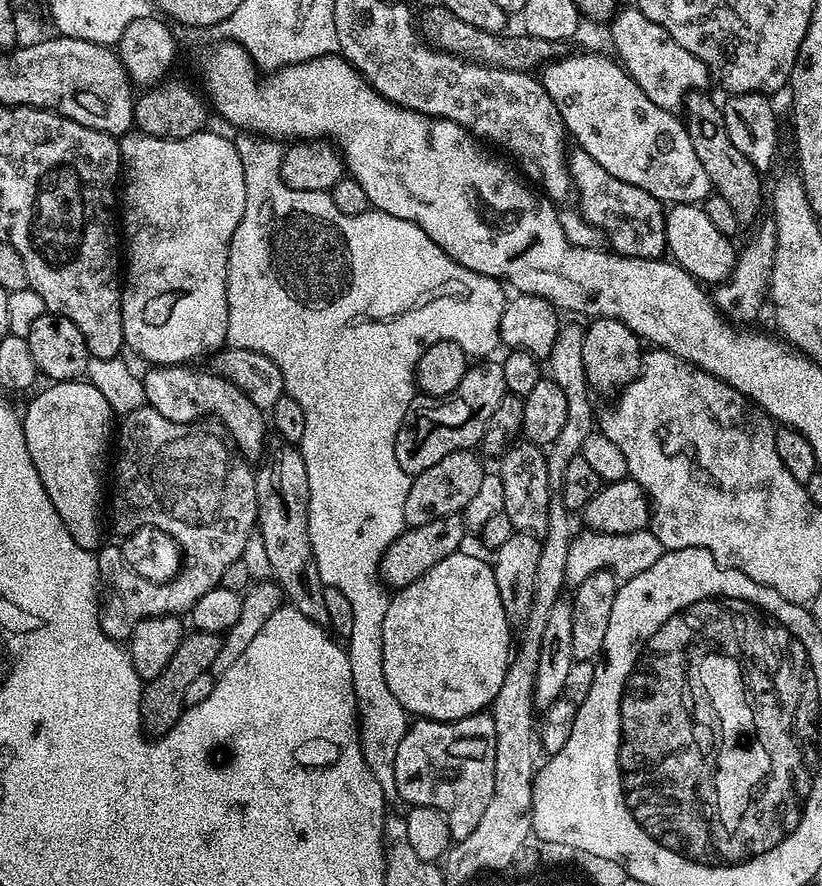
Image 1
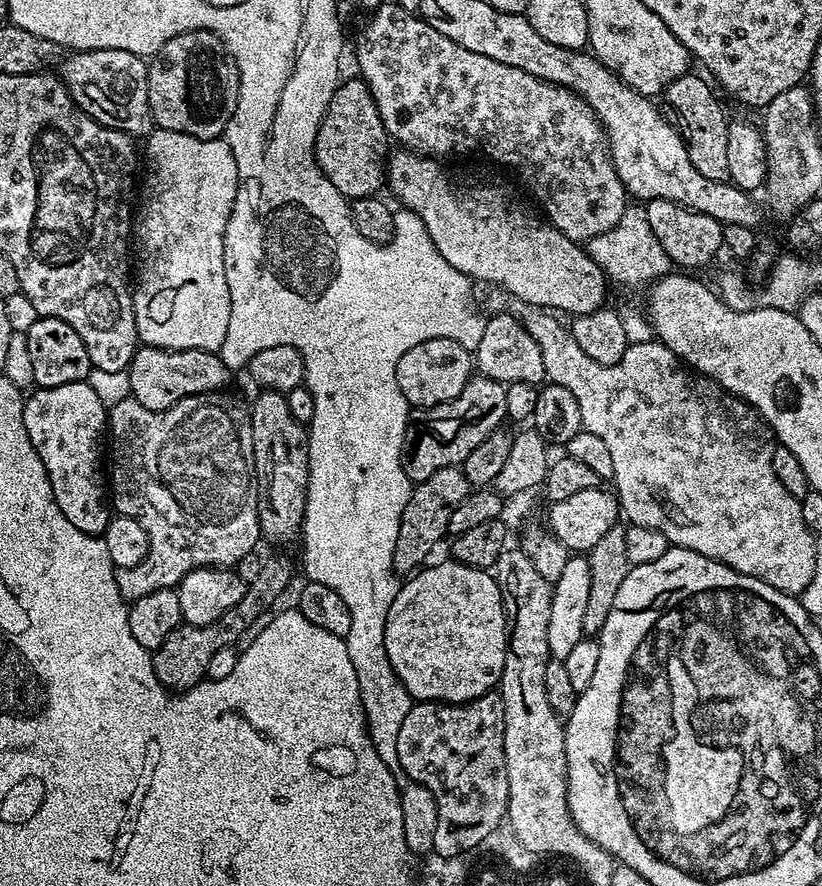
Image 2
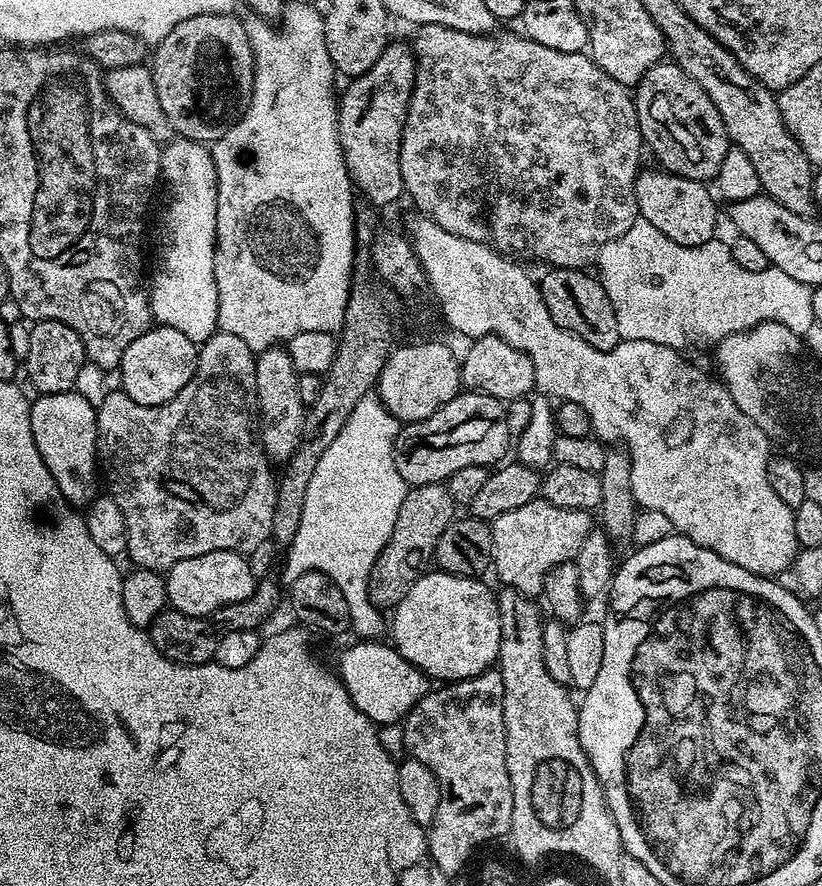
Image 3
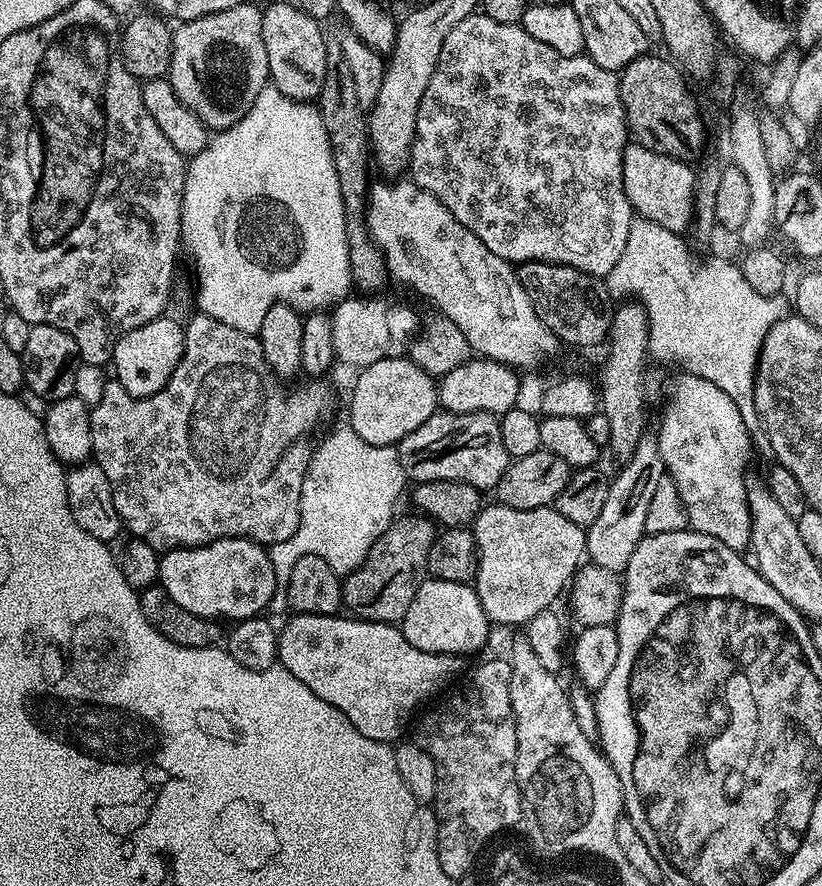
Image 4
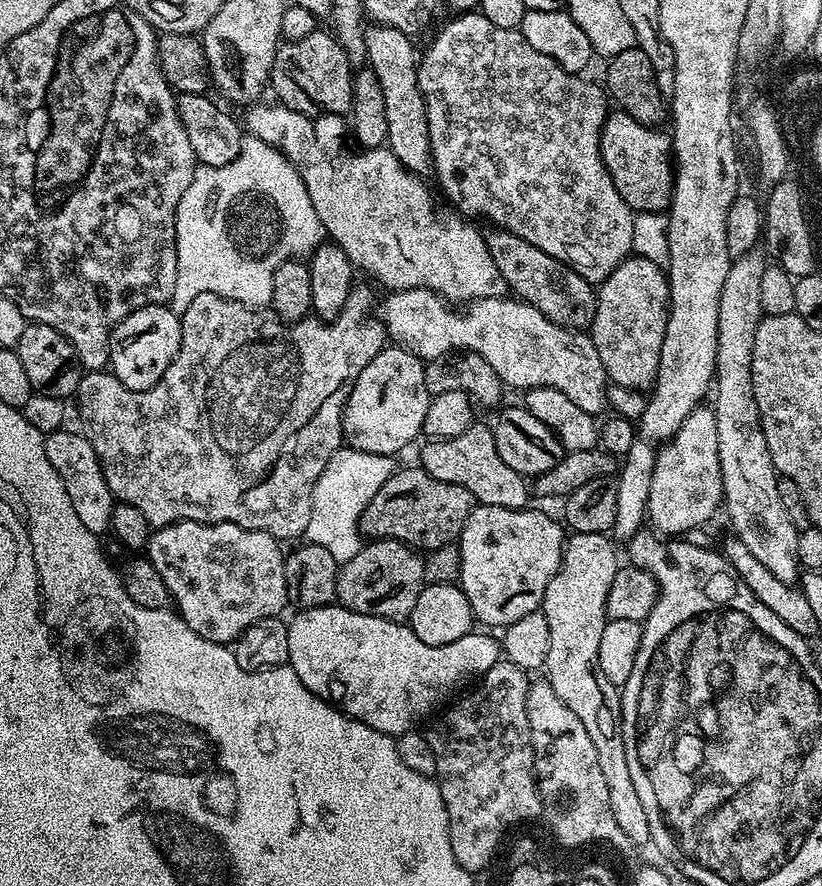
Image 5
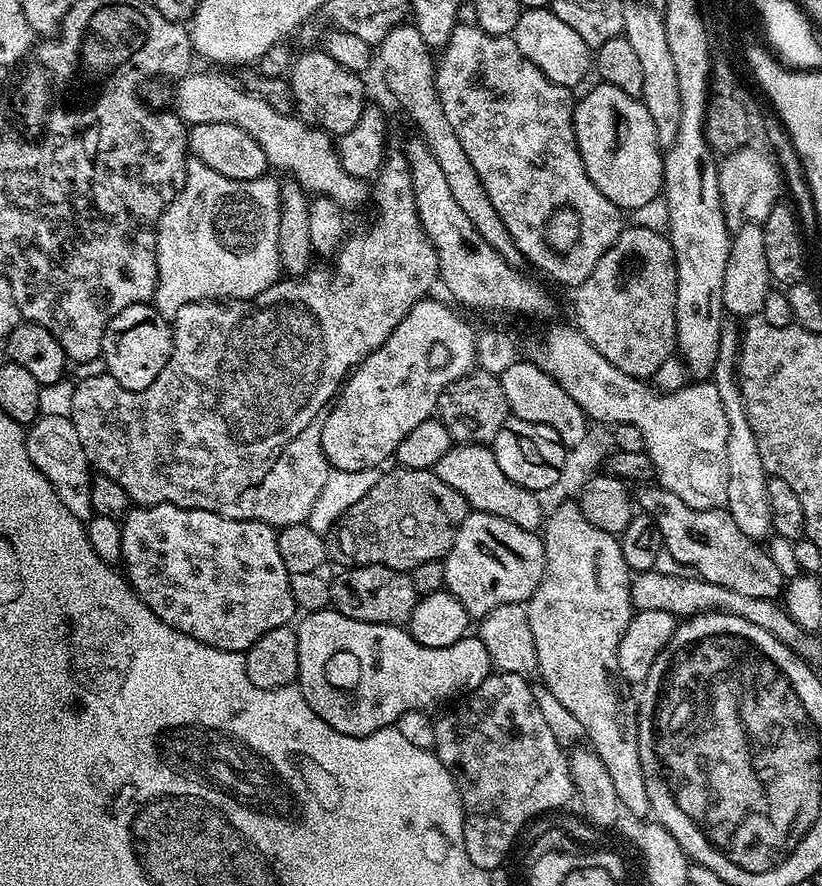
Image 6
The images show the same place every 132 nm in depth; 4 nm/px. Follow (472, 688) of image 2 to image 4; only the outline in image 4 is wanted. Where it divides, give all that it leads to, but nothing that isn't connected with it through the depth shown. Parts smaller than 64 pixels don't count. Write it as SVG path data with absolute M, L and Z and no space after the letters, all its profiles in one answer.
M435 578L420 581L414 594L414 602L410 602L410 610L406 610L402 621L402 631L410 646L461 658L468 658L471 652L478 651L487 642L488 628L490 629L488 615L486 610L482 610L482 602L472 584L446 582Z

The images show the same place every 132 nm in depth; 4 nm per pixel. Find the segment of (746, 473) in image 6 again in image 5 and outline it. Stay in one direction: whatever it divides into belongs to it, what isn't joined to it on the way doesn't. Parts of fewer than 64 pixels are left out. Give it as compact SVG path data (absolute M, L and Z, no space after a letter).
M759 247L752 248L746 254L735 257L728 265L728 273L726 274L726 282L722 282L722 298L718 302L718 350L716 351L716 375L714 377L714 396L716 392L716 404L714 403L714 411L716 413L716 421L718 422L718 458L720 459L720 469L722 470L722 482L724 483L724 499L723 507L728 508L728 516L732 519L732 528L735 535L746 546L746 550L750 550L750 554L754 554L754 558L758 558L758 562L762 562L762 566L766 566L766 570L770 570L770 574L781 582L787 584L796 584L801 579L802 567L798 556L798 540L800 533L797 532L794 522L790 522L790 514L786 514L786 510L782 507L782 501L778 498L778 473L772 459L770 458L770 450L766 450L766 434L762 434L762 422L758 414L758 402L754 402L752 397L752 355L754 354L754 334L758 334L758 322L764 316L762 310L762 270L766 266L766 256Z

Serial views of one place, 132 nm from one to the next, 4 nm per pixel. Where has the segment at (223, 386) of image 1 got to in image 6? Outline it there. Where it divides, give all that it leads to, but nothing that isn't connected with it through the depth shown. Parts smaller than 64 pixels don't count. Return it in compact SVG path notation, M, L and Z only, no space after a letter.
M151 303L126 306L126 310L122 310L122 314L115 316L106 326L100 351L102 364L108 367L105 368L107 375L114 377L126 390L141 392L146 390L146 386L150 386L150 382L154 382L158 378L158 374L162 374L172 353L173 343L174 328L169 317L163 316Z

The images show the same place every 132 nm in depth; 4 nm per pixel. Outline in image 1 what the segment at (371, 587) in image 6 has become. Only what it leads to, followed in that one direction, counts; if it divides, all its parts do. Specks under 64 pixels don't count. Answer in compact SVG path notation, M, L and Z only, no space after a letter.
M475 451L455 452L446 454L442 462L434 462L430 470L422 470L412 477L410 494L406 494L405 525L408 528L422 527L436 518L463 513L466 502L470 502L470 498L474 498L474 493L482 486L482 478L486 474L483 462Z

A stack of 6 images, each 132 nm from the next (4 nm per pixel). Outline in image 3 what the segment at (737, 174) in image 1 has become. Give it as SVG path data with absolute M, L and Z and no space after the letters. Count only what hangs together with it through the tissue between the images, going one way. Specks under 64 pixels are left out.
M674 62L655 64L634 86L636 102L636 117L640 127L641 141L656 155L656 160L665 172L672 172L675 176L685 176L691 180L715 181L718 170L722 170L722 158L726 158L730 141L726 134L726 126L722 122L722 114L718 114L718 106L710 102L710 94L686 74Z

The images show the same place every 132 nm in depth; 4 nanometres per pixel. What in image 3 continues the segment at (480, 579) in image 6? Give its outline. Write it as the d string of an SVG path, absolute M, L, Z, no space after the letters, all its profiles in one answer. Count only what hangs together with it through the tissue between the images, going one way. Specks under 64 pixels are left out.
M535 498L516 510L502 514L491 521L491 525L494 573L496 572L497 578L501 580L499 583L518 590L523 596L533 598L541 595L541 584L547 572L560 563L575 561L578 550L582 550L582 542L586 542L586 538L594 530L594 520L589 513L582 510L566 510L562 506L546 502L543 498Z

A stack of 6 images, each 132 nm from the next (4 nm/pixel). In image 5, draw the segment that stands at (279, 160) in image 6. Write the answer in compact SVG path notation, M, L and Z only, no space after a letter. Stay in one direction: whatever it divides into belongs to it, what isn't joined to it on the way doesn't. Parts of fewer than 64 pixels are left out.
M257 102L247 109L248 112L242 116L242 124L245 129L248 128L253 137L272 147L280 149L284 153L284 157L292 163L298 170L298 174L302 178L302 182L306 186L306 194L310 194L310 202L314 202L314 214L318 214L318 218L322 222L327 239L331 243L336 244L342 250L346 250L346 258L350 258L353 269L364 272L369 272L374 279L380 284L385 284L385 289L399 290L401 288L428 288L435 292L436 295L444 297L445 300L451 302L456 306L463 306L473 300L484 300L487 296L504 296L506 292L506 285L502 274L498 274L498 266L494 266L494 258L490 258L490 250L484 241L485 233L479 232L475 228L475 223L469 222L467 219L461 218L459 215L451 214L443 220L442 217L436 213L436 204L432 201L432 196L428 193L428 188L421 177L416 176L412 172L407 172L402 166L402 162L398 162L398 158L394 158L394 154L387 146L383 148L365 148L363 150L355 150L351 152L348 149L348 144L344 141L344 132L346 136L346 120L344 116L334 116L331 114L317 115L317 120L312 121L307 116L307 111L297 110L294 108L286 108L279 102L271 102L272 104L264 104L265 102Z

